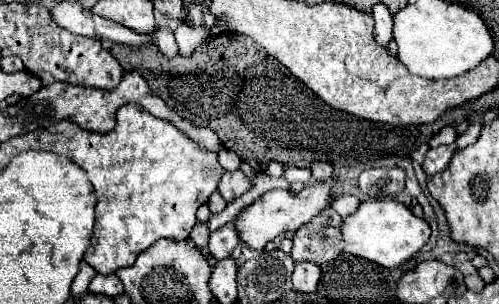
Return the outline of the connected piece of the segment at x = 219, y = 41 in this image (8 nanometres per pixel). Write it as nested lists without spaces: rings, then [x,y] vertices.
[[[223,32],[203,42],[189,60],[167,60],[153,44],[149,48],[115,44],[111,54],[125,72],[135,70],[143,74],[151,90],[177,114],[195,126],[211,128],[223,148],[233,150],[255,172],[263,172],[271,160],[307,168],[315,160],[333,166],[351,166],[381,156],[409,156],[443,124],[437,120],[435,124],[395,128],[337,112],[263,48],[253,44],[253,40],[233,32]]]

